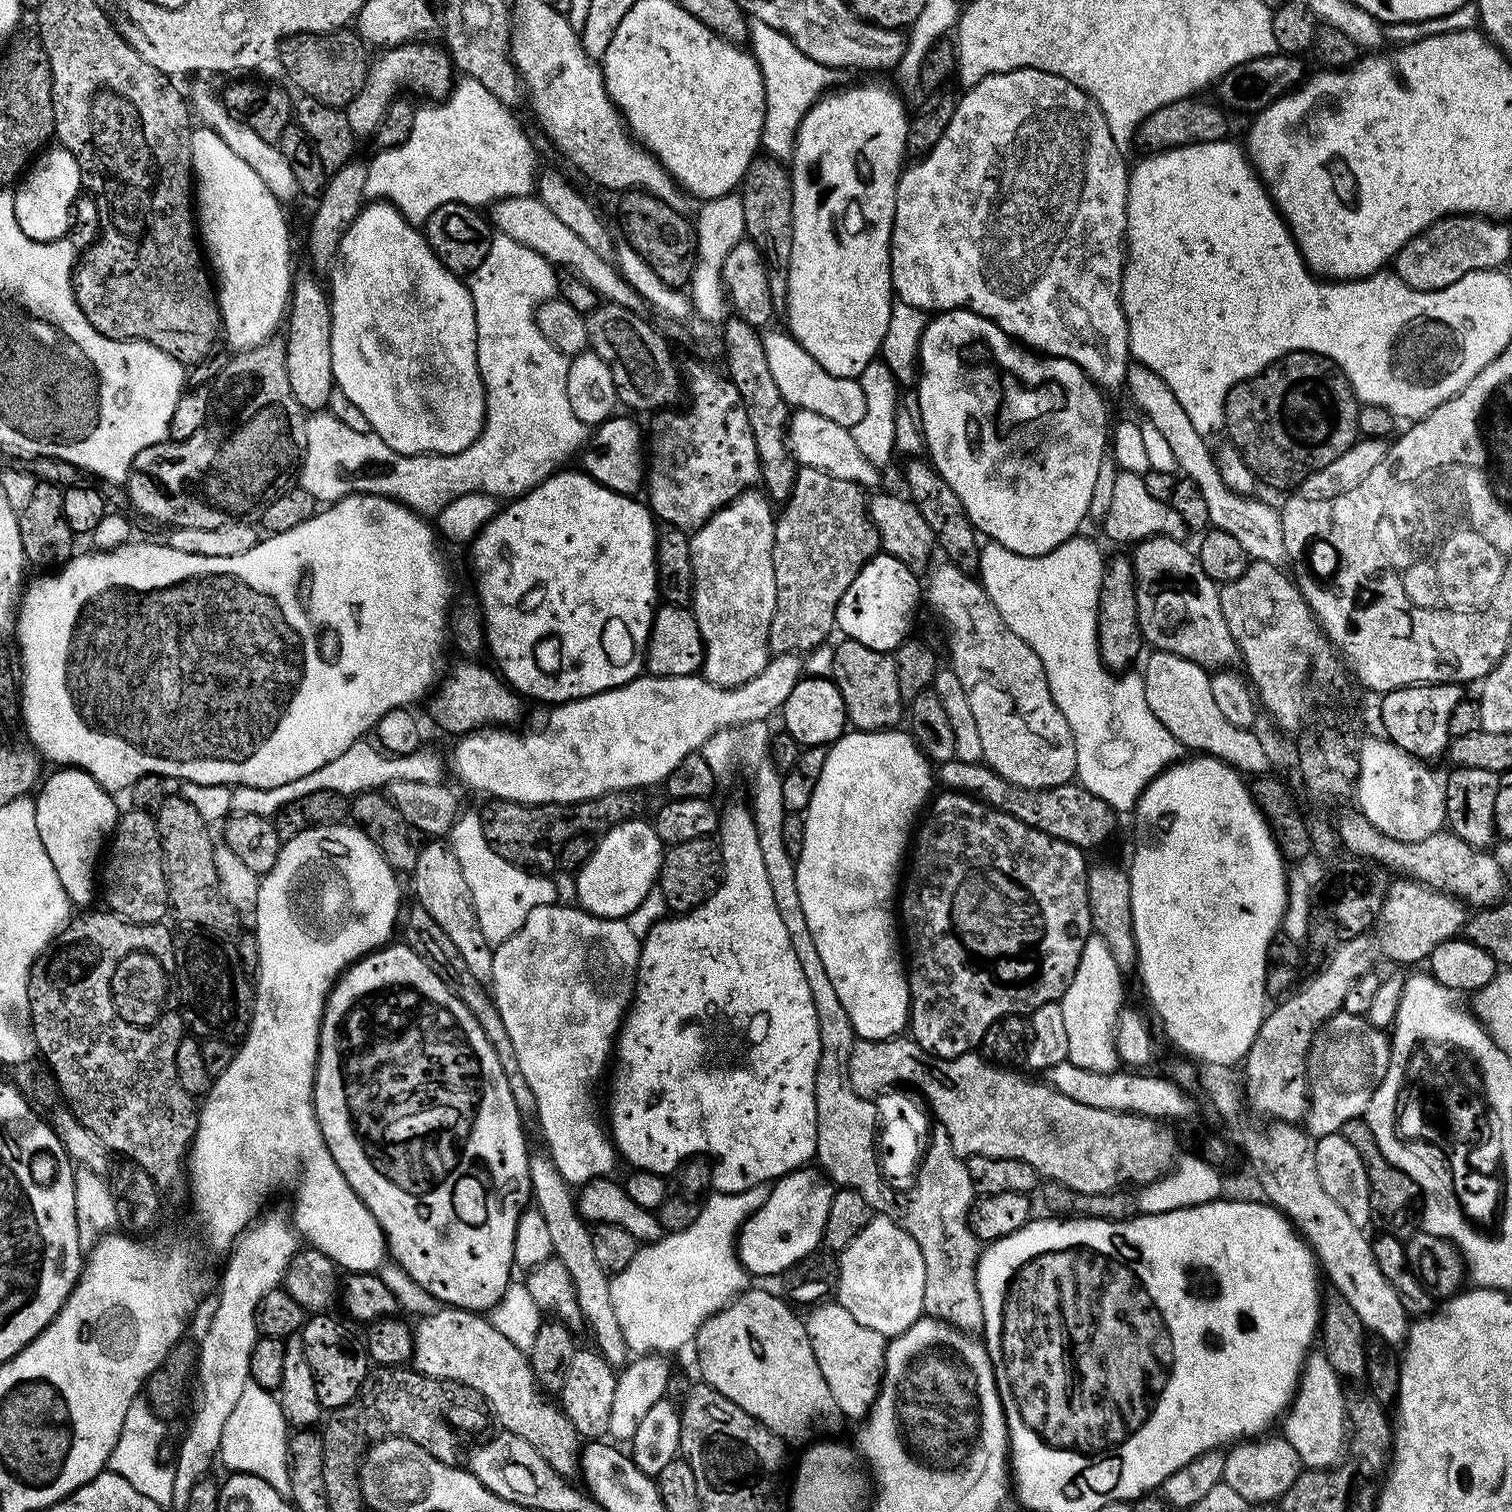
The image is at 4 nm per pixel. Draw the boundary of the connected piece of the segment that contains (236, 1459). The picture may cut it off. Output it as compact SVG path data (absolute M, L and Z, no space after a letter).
M251 1380L242 1388L241 1397L223 1427L222 1442L218 1453L229 1471L246 1472L262 1478L274 1486L280 1496L289 1497L288 1470L289 1427L282 1414L279 1399Z

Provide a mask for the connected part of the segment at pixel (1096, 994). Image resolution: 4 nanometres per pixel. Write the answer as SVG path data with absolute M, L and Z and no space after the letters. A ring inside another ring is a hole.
M1099 935L1089 936L1080 955L1078 970L1066 994L1058 1001L1066 1025L1068 1060L1086 1070L1114 1072L1121 1063L1116 1050L1116 1025L1125 1007L1124 980L1120 975L1122 969L1114 962L1110 946L1106 946Z

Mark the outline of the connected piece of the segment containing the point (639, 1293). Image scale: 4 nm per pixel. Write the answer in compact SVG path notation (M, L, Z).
M759 1184L741 1192L716 1192L708 1201L703 1201L694 1226L686 1226L686 1230L681 1232L664 1234L655 1243L637 1247L630 1266L626 1266L623 1273L628 1279L626 1335L633 1353L669 1354L683 1344L691 1345L695 1341L696 1331L719 1308L731 1304L737 1293L747 1285L744 1283L750 1280L750 1276L737 1255L737 1236L745 1220L766 1202L769 1189L768 1184Z

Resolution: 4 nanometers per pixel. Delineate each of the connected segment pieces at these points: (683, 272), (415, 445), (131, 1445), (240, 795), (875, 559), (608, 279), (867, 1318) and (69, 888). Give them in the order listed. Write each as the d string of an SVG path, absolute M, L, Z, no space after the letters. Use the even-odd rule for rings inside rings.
M629 190L619 197L620 232L658 278L671 288L683 289L696 268L696 230L687 216L670 210L666 202L648 192Z
M387 202L365 203L358 218L354 218L350 230L346 230L338 246L336 259L330 265L331 272L330 362L332 363L332 378L338 391L346 394L346 398L350 398L350 402L354 402L354 406L358 406L362 414L366 414L366 422L370 422L372 431L378 438L382 438L382 442L386 442L386 446L402 454L449 456L466 450L466 446L470 446L484 431L484 417L488 415L488 399L484 396L484 383L476 361L476 307L467 283L457 273L448 271L448 267L437 258L432 247L428 245L427 235L419 227L412 225L393 204Z
M134 1402L130 1410L126 1410L126 1418L122 1422L122 1430L118 1434L118 1442L114 1450L108 1456L107 1467L116 1472L138 1494L150 1498L150 1502L161 1506L168 1506L172 1503L172 1468L160 1465L160 1447L164 1444L165 1421L156 1415L156 1411L146 1402Z
M358 740L345 754L339 755L333 762L320 767L312 774L303 775L294 782L270 788L242 787L237 785L233 791L229 785L202 784L183 781L179 787L179 795L190 802L198 814L209 824L223 821L234 809L236 812L274 816L279 809L285 809L298 798L312 794L315 790L334 790L344 797L359 795L363 791L387 787L390 781L420 781L436 784L441 781L442 762L439 756L427 746L422 746L406 756L390 757L380 751L371 741ZM231 792L234 792L233 796ZM233 804L233 808L231 808Z
M875 554L860 568L843 592L836 607L835 627L839 631L841 629L847 639L862 642L870 649L886 653L895 651L909 635L912 608L918 600L918 586L914 584L913 572L911 565L890 554Z
M535 195L511 196L491 205L490 220L498 229L499 235L514 238L514 242L522 242L522 246L530 246L542 258L546 258L553 266L560 270L567 270L580 276L600 295L601 301L617 304L629 308L631 312L639 313L642 299L623 279L620 273L605 257L600 256L566 222L561 222ZM609 263L609 265L608 265Z
M887 1214L873 1215L871 1222L858 1234L858 1238L854 1238L854 1242L850 1242L844 1247L843 1252L839 1253L838 1267L840 1276L834 1285L835 1299L846 1310L850 1310L851 1316L856 1321L862 1322L862 1326L870 1326L870 1330L878 1330L878 1334L891 1338L902 1334L910 1326L914 1326L914 1322L925 1315L923 1299L926 1267L922 1251L914 1238Z
M60 766L52 771L56 772L50 773L49 776L47 773L43 777L34 796L38 838L42 838L42 846L46 846L46 854L50 854L50 862L54 862L54 870L66 890L69 900L73 905L80 906L80 904L90 903L95 896L98 896L98 865L101 863L106 841L113 835L116 822L120 819L122 812L121 809L116 809L117 797L108 789L103 788L83 768Z

